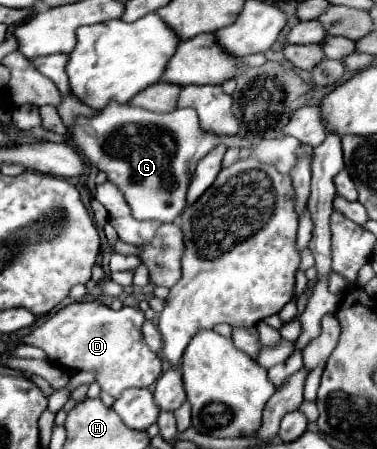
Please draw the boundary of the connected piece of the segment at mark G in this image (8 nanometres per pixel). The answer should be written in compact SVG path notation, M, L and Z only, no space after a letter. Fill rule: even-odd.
M110 101L92 117L76 117L68 129L68 137L72 139L72 145L82 151L86 163L106 173L108 181L124 193L136 219L152 219L160 223L174 223L176 215L184 211L186 191L198 161L218 145L250 149L252 157L274 165L284 175L290 173L302 155L302 145L294 137L280 137L258 143L244 141L240 135L216 137L200 129L194 109L152 113L148 109L122 105L116 101Z

